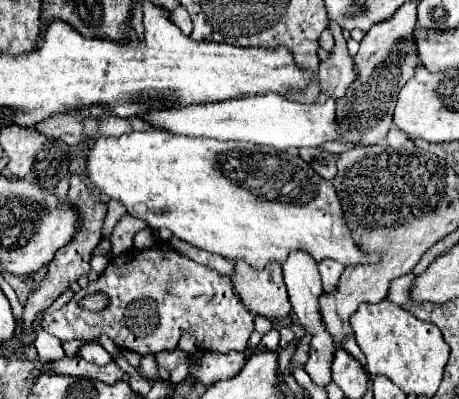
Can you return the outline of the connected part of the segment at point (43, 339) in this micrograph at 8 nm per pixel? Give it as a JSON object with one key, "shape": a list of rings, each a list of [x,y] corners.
{"shape":[[[39,314],[36,319],[39,323],[39,330],[37,331],[37,338],[34,341],[34,345],[41,359],[59,360],[65,356],[62,342],[43,330],[41,326],[43,316],[43,314]]]}

